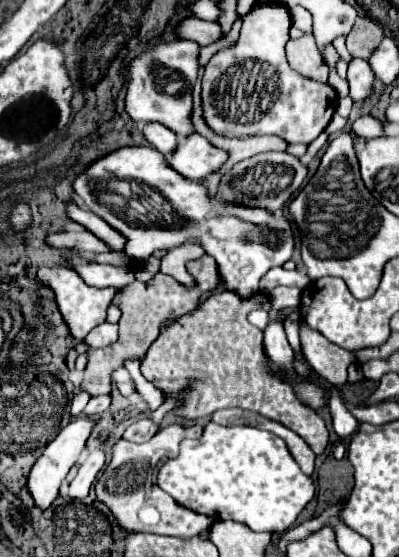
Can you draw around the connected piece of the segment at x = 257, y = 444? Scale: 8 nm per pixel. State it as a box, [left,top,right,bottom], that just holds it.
[156,421,315,536]

